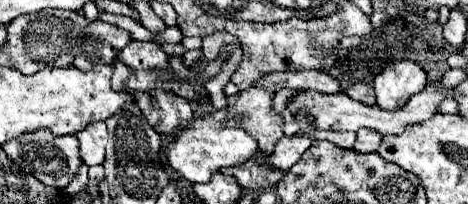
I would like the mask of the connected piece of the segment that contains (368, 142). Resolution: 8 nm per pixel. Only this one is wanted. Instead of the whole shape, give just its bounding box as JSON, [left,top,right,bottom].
[354,128,382,154]

